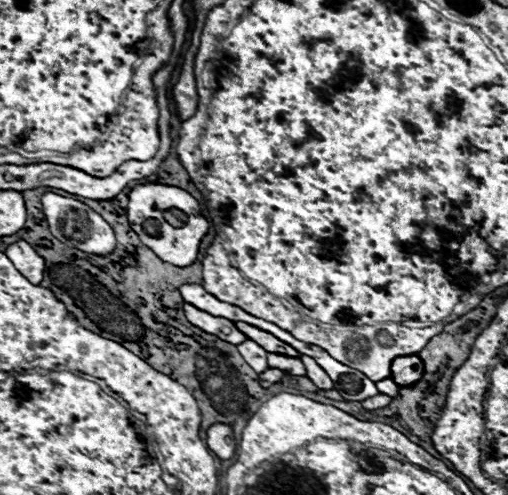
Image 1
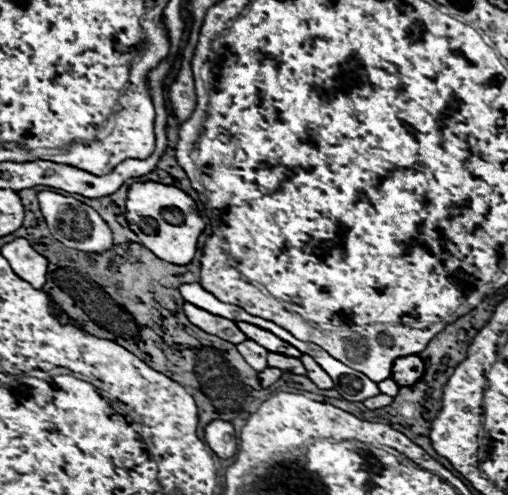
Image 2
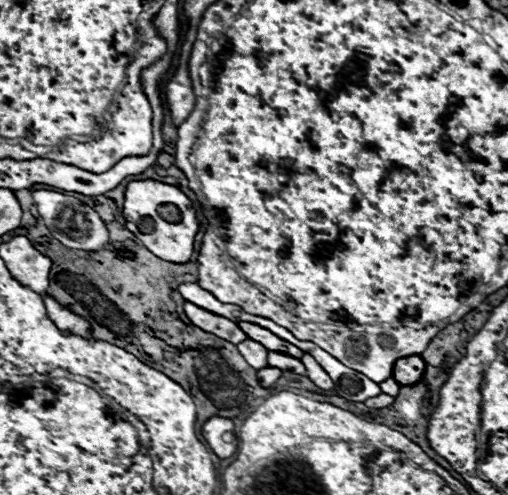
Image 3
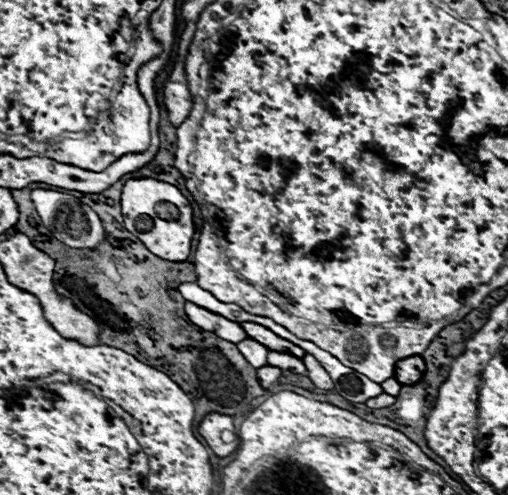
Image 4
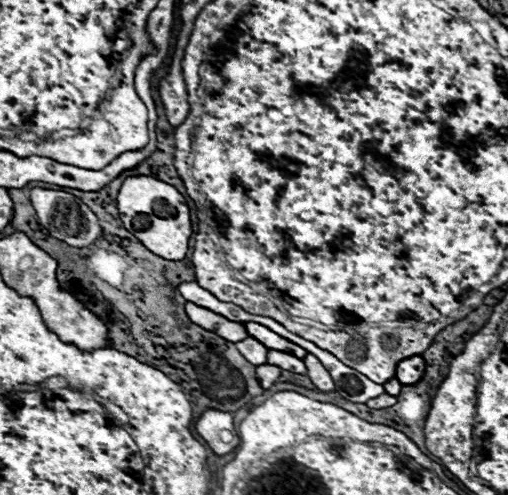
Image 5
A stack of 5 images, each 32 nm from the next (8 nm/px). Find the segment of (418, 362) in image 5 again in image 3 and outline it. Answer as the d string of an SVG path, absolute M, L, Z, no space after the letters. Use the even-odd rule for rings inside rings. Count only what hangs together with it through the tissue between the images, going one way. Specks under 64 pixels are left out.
M420 356L400 358L400 362L396 362L394 380L400 382L402 386L416 384L422 378L422 374L424 374L424 360Z

